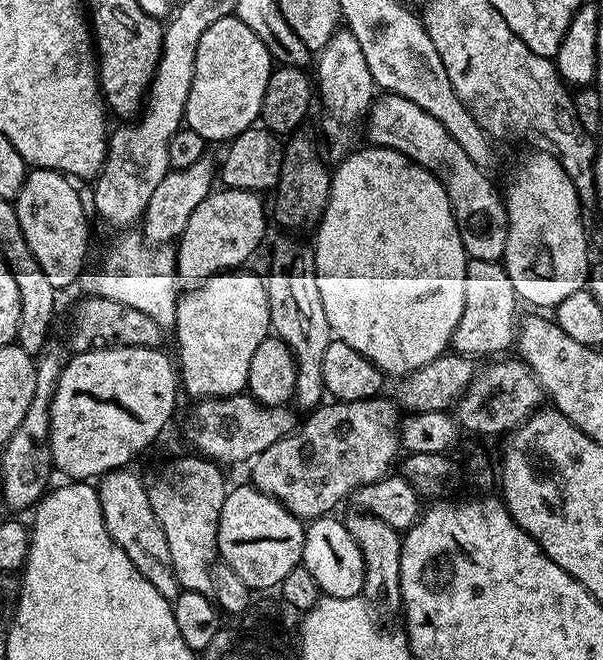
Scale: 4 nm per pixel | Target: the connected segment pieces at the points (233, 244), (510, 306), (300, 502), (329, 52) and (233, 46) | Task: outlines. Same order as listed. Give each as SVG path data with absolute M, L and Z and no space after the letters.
M224 188L209 192L205 200L198 202L174 248L176 279L181 285L200 286L220 272L231 272L247 265L244 263L255 254L264 231L270 225L266 204L260 200L263 199L255 192Z
M469 260L466 266L466 306L456 333L452 335L451 347L459 355L469 358L499 357L499 352L506 351L511 344L513 347L518 336L516 304L518 305L518 297L514 282L510 282L510 274L503 263Z
M385 398L324 402L307 413L308 421L301 423L297 431L284 436L274 446L266 446L251 461L250 483L258 491L280 500L294 515L305 522L319 520L321 516L335 513L336 503L353 495L356 489L376 484L393 471L402 452L398 425L402 416L396 413L397 405Z
M338 30L326 42L326 46L315 57L314 88L318 100L324 103L324 117L320 120L320 128L326 139L332 143L332 152L336 158L343 157L357 147L356 139L361 139L362 125L365 123L372 101L378 89L370 74L370 66L366 66L366 57L362 55L362 46L358 46L358 38L347 30Z
M235 14L218 18L218 22L210 25L198 42L194 58L194 78L190 94L184 103L184 124L190 130L194 130L194 134L202 134L205 142L232 141L234 137L253 127L260 120L266 82L270 82L273 71L272 55L266 50L266 46L262 46L262 38L258 38L258 34L254 34L254 30L246 26L246 22L239 20Z

